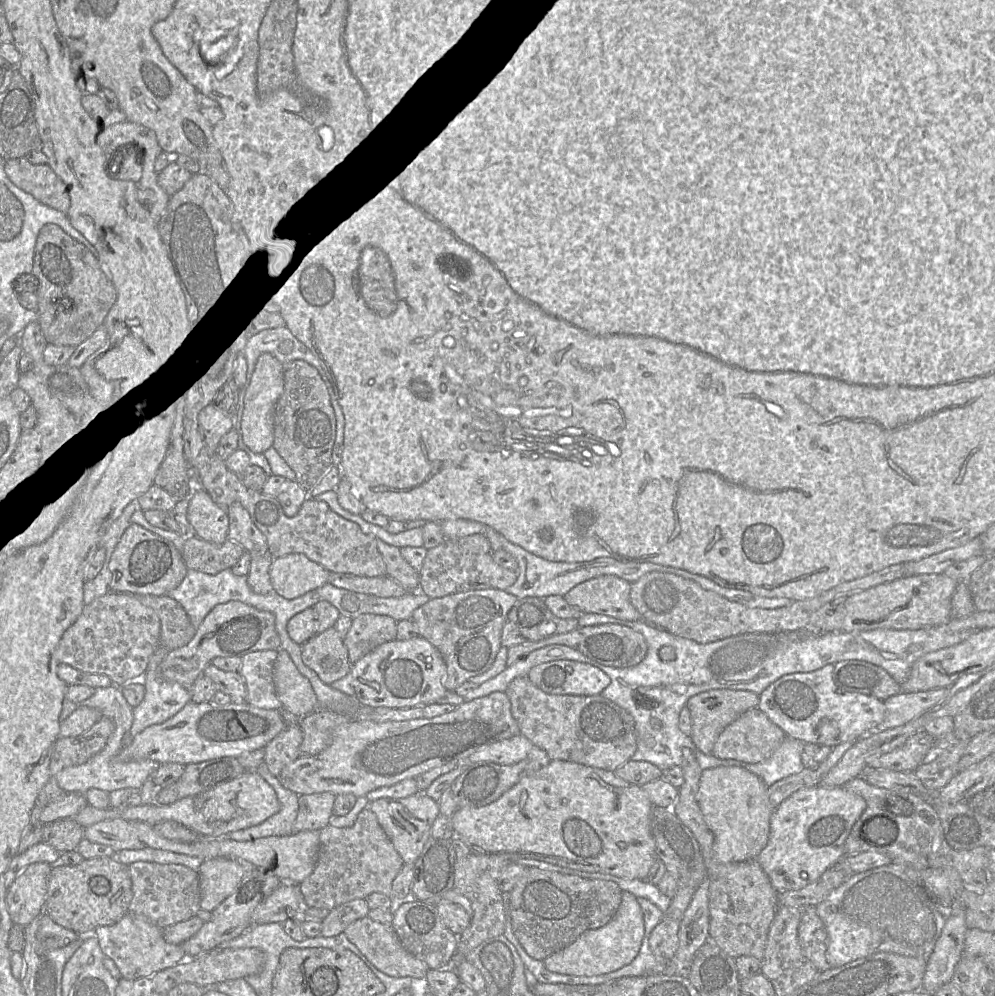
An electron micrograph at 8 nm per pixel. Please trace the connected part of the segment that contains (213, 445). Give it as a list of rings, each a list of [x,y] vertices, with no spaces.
[[[211,403],[200,411],[198,424],[204,443],[216,452],[220,439],[233,428],[233,417]]]

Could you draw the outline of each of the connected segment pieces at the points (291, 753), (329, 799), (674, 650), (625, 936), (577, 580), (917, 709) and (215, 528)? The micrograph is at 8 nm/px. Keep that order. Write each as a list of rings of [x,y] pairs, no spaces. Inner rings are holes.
[[[289,722],[286,728],[264,748],[264,763],[278,778],[282,769],[300,757],[299,748],[303,733],[297,722]]]
[[[331,792],[299,795],[293,834],[306,830],[320,831],[329,825],[335,798],[336,795]]]
[[[618,619],[618,621],[620,621],[619,622],[620,625],[627,626],[627,627],[633,629],[634,631],[639,632],[640,634],[642,634],[644,636],[646,642],[647,642],[647,646],[648,647],[647,647],[646,656],[636,666],[629,667],[629,668],[609,667],[609,666],[602,665],[602,664],[600,664],[600,663],[598,663],[598,662],[596,662],[596,661],[586,657],[581,652],[579,652],[579,651],[569,647],[569,646],[565,646],[565,645],[548,645],[548,646],[545,646],[545,647],[542,647],[542,648],[539,648],[537,650],[534,650],[534,651],[530,652],[527,656],[517,660],[514,664],[512,664],[510,666],[507,666],[506,669],[504,671],[502,671],[500,674],[498,674],[494,678],[491,678],[491,679],[487,680],[486,682],[482,683],[481,685],[477,686],[475,689],[471,690],[468,694],[466,694],[466,696],[463,697],[464,701],[471,701],[471,700],[474,700],[476,698],[484,697],[484,696],[487,696],[487,695],[491,694],[492,692],[496,692],[496,691],[505,692],[505,690],[507,689],[508,685],[515,678],[521,677],[521,676],[527,676],[528,672],[530,671],[531,668],[533,668],[536,665],[545,663],[545,662],[550,662],[550,661],[555,661],[555,660],[574,660],[574,661],[578,661],[578,662],[589,663],[589,664],[594,665],[594,666],[598,667],[599,669],[601,669],[610,678],[610,684],[602,691],[601,695],[603,695],[605,698],[611,700],[612,702],[616,703],[617,705],[619,705],[620,707],[625,709],[628,713],[630,713],[630,715],[633,717],[633,719],[635,721],[635,729],[636,729],[636,733],[637,733],[637,750],[633,754],[633,756],[631,757],[630,760],[650,762],[651,764],[657,766],[663,772],[663,771],[665,771],[667,769],[670,769],[670,768],[672,768],[674,766],[681,767],[681,765],[683,763],[682,749],[683,748],[688,748],[688,749],[690,749],[694,753],[694,756],[695,756],[695,758],[696,758],[697,762],[699,763],[699,765],[700,765],[702,770],[716,768],[716,767],[721,767],[721,766],[723,766],[723,767],[730,767],[730,766],[741,767],[741,768],[744,768],[747,771],[755,774],[756,776],[758,776],[763,781],[763,783],[766,786],[769,787],[772,784],[778,782],[779,780],[782,780],[782,779],[784,779],[784,778],[786,778],[786,777],[788,777],[790,775],[799,773],[799,772],[801,772],[803,770],[804,765],[803,765],[803,763],[801,761],[801,754],[802,754],[803,748],[804,748],[806,743],[801,741],[801,740],[797,740],[797,739],[794,739],[792,737],[788,737],[787,736],[785,738],[785,740],[775,750],[775,752],[772,754],[772,756],[769,759],[767,759],[767,760],[765,760],[763,762],[760,762],[760,763],[755,763],[755,764],[749,764],[749,763],[745,763],[745,762],[741,762],[741,761],[737,761],[737,760],[732,760],[732,759],[724,759],[724,760],[722,760],[722,759],[718,759],[718,758],[714,757],[711,754],[710,755],[706,755],[706,754],[702,753],[700,750],[698,750],[698,748],[693,743],[693,740],[692,740],[691,736],[690,735],[685,735],[683,732],[681,732],[681,730],[679,729],[679,726],[678,726],[680,712],[684,708],[684,706],[686,706],[687,701],[691,697],[693,697],[696,694],[699,694],[701,692],[705,692],[705,691],[709,691],[709,690],[715,690],[715,689],[744,690],[744,691],[753,692],[753,693],[755,693],[755,694],[757,694],[759,696],[770,684],[772,684],[773,682],[775,682],[776,680],[778,680],[782,676],[785,676],[785,675],[788,675],[788,674],[793,674],[793,673],[813,672],[813,671],[816,671],[818,669],[821,669],[822,667],[824,667],[824,666],[826,666],[828,664],[835,664],[837,662],[845,661],[845,660],[862,660],[862,661],[870,662],[872,664],[880,666],[883,669],[885,669],[898,683],[901,684],[909,677],[909,674],[910,674],[910,671],[911,671],[911,668],[912,668],[913,664],[919,658],[921,658],[922,656],[924,656],[924,655],[926,655],[928,653],[931,653],[931,652],[934,652],[934,651],[938,651],[940,649],[944,649],[944,648],[956,645],[956,644],[964,641],[966,638],[968,638],[973,632],[976,632],[974,630],[952,631],[948,624],[943,624],[943,625],[940,625],[940,626],[934,626],[934,627],[928,627],[928,628],[922,628],[922,629],[917,629],[917,630],[874,629],[874,630],[859,631],[859,632],[820,632],[820,631],[816,631],[816,630],[813,630],[813,629],[809,629],[809,630],[806,630],[805,632],[790,632],[790,633],[800,633],[800,635],[798,635],[797,638],[794,638],[794,639],[787,639],[785,637],[779,637],[778,634],[745,633],[745,634],[739,634],[739,635],[736,635],[736,636],[731,636],[731,637],[728,637],[728,638],[725,638],[725,639],[722,639],[722,640],[718,640],[718,641],[715,641],[715,642],[709,642],[709,643],[706,643],[706,644],[702,644],[702,643],[695,642],[694,640],[691,640],[691,639],[688,639],[688,638],[675,636],[675,635],[667,632],[666,630],[658,628],[658,627],[656,627],[654,625],[648,624],[647,622],[645,622],[643,620],[627,621],[627,620]],[[647,737],[652,737],[655,740],[655,745],[654,745],[654,747],[652,749],[649,749],[646,746],[645,742],[644,742],[644,739],[647,738]]]
[[[622,892],[620,906],[608,924],[585,931],[575,942],[548,956],[543,962],[547,970],[558,974],[596,976],[610,973],[633,961],[639,952],[643,936],[643,914],[637,898],[629,892]]]
[[[491,528],[491,531],[494,532],[498,538],[498,549],[503,549],[510,553],[518,562],[517,580],[512,586],[505,590],[518,599],[526,597],[545,598],[550,595],[564,596],[576,585],[602,575],[617,576],[625,579],[629,583],[633,583],[649,572],[662,572],[662,565],[659,564],[651,562],[623,563],[609,557],[596,558],[585,562],[553,562],[536,556],[519,545],[510,542],[493,528]]]
[[[939,688],[919,692],[900,692],[883,701],[885,717],[879,729],[903,726],[941,703],[948,689]]]
[[[196,487],[189,497],[187,519],[191,532],[206,541],[221,545],[229,538],[229,516],[227,509],[218,505],[210,494],[201,487]]]

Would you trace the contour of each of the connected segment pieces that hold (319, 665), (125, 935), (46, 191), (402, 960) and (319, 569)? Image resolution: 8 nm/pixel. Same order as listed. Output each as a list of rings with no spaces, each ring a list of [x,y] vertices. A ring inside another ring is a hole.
[[[334,627],[314,635],[302,645],[302,660],[328,685],[349,674],[352,666],[344,640]]]
[[[129,913],[115,924],[96,928],[93,934],[103,954],[117,966],[122,979],[134,980],[148,977],[187,959],[181,945],[165,941],[163,929]]]
[[[25,157],[4,161],[10,181],[39,202],[67,214],[70,197],[66,185],[48,164],[35,165]]]
[[[367,916],[350,924],[344,933],[365,958],[384,974],[396,978],[410,977],[414,980],[424,980],[428,967],[403,947],[392,925],[383,925]]]
[[[288,554],[273,560],[270,581],[274,591],[286,599],[300,597],[328,582],[330,572],[303,554]]]

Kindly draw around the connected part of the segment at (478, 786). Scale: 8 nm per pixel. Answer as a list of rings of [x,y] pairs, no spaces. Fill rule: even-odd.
[[[533,745],[527,757],[516,764],[500,765],[493,762],[477,762],[469,766],[451,785],[457,807],[483,807],[489,805],[520,780],[547,766],[550,761],[545,750]]]

